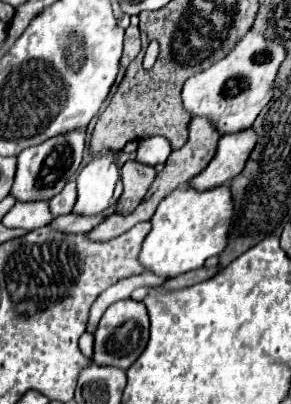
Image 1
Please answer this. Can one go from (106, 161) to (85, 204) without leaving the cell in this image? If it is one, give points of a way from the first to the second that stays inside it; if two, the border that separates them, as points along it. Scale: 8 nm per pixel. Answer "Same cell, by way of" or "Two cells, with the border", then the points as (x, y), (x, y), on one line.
Same cell, by way of (95, 183)

